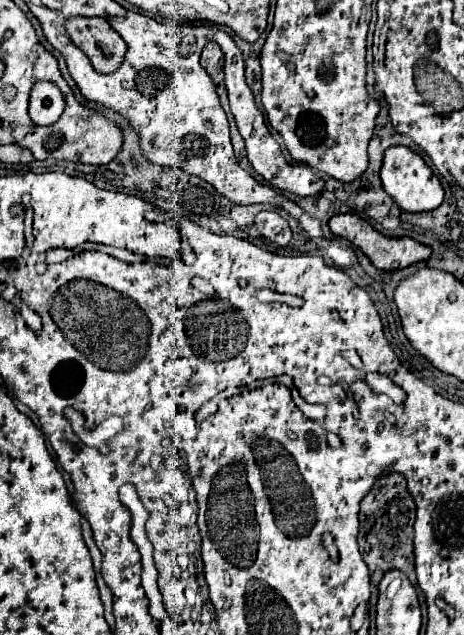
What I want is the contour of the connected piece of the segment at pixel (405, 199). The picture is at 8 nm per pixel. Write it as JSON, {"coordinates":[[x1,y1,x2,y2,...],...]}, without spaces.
{"coordinates":[[388,147,384,151,384,161,382,161,382,169,380,169,380,179,382,179,382,187,384,191,394,199,394,203,402,209,402,211,410,211,410,213,422,213,422,211,432,211,436,209,442,199,444,199,444,189,438,181,438,177,432,173,432,169,424,163,424,159,414,153,408,147]]}

